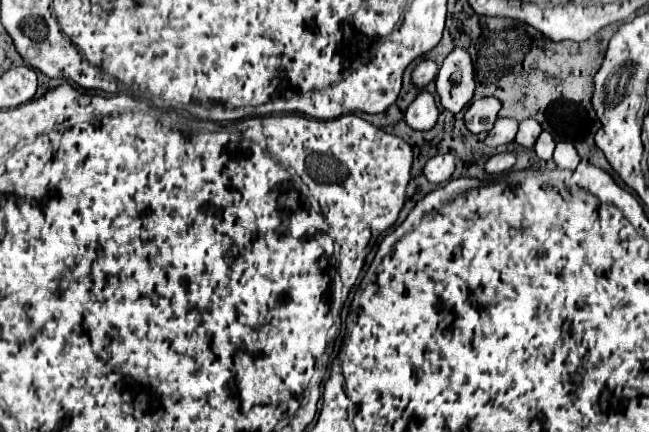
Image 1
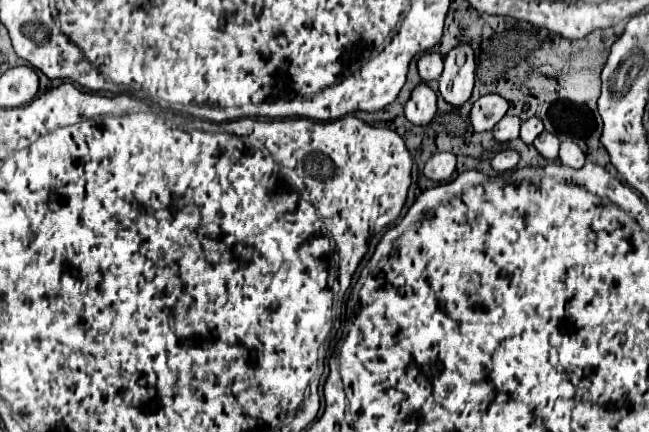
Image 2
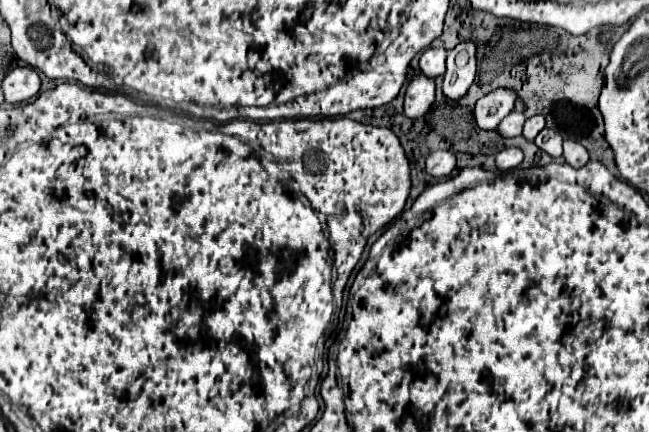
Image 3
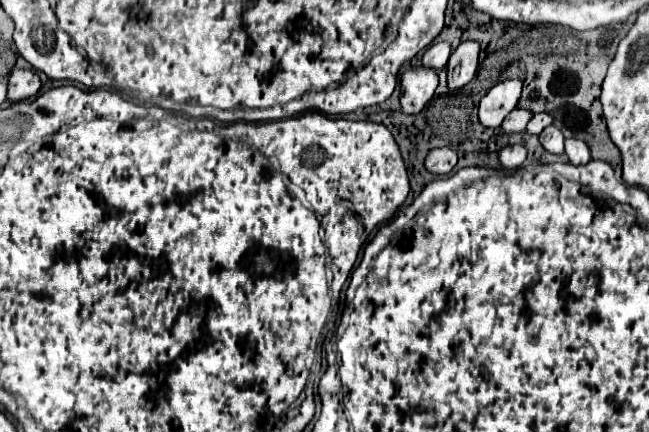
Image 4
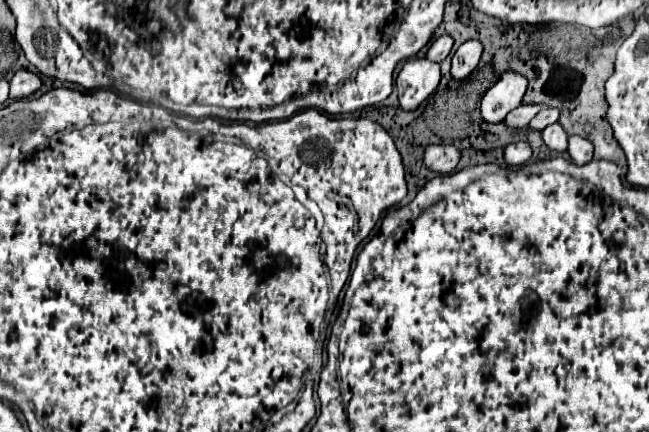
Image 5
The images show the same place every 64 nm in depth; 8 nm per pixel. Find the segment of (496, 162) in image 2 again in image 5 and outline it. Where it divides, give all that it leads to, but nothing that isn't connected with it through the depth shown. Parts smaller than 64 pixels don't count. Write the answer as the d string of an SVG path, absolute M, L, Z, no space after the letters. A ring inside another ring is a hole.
M514 142L506 146L506 152L504 152L504 160L510 166L522 166L530 160L530 156L532 156L532 148L528 142Z

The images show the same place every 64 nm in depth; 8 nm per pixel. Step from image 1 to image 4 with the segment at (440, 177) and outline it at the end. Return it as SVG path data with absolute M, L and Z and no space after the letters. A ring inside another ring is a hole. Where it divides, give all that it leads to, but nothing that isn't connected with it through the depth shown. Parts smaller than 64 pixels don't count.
M434 148L426 156L426 168L432 174L450 174L456 162L458 162L458 156L450 148Z

